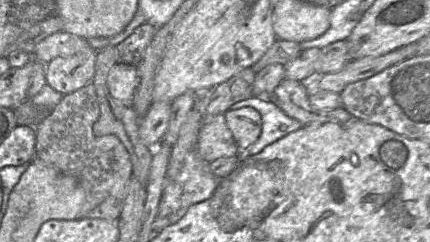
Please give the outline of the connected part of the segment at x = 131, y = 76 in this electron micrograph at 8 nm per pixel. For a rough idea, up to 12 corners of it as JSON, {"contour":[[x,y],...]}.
{"contour":[[117,62],[109,71],[111,96],[131,104],[137,66]]}

